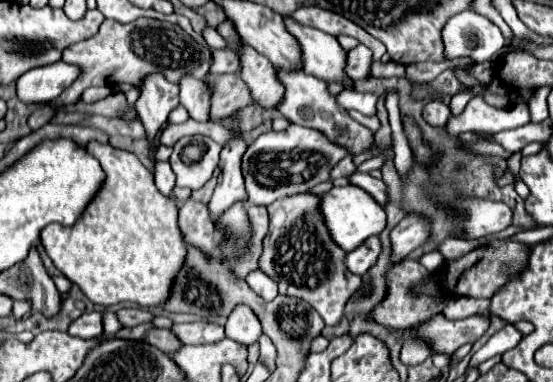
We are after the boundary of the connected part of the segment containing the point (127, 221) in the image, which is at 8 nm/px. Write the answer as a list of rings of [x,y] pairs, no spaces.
[[[96,141],[88,143],[88,151],[100,161],[106,181],[104,189],[100,189],[100,197],[92,201],[92,205],[84,211],[84,217],[72,227],[48,225],[44,233],[40,233],[40,241],[54,261],[54,265],[68,277],[74,285],[82,289],[82,293],[96,305],[116,305],[122,301],[136,303],[140,307],[162,307],[170,295],[172,285],[184,267],[188,249],[184,235],[178,227],[178,203],[172,197],[166,197],[158,191],[154,183],[154,175],[140,163],[134,153],[114,149],[110,145],[102,145]]]

